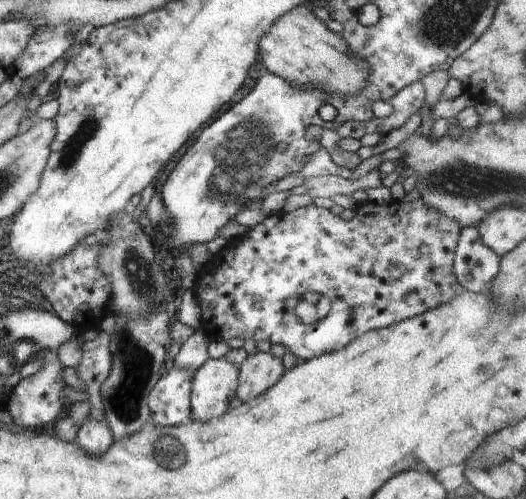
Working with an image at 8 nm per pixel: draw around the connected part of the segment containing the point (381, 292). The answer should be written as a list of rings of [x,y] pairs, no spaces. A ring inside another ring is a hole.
[[[422,198],[408,202],[392,199],[390,202],[382,205],[371,202],[368,199],[363,203],[359,203],[355,212],[356,215],[349,221],[346,221],[340,216],[335,215],[332,210],[311,204],[310,206],[295,209],[292,212],[284,212],[284,215],[280,215],[280,217],[278,217],[278,215],[271,215],[262,223],[258,223],[258,225],[245,231],[245,240],[236,243],[234,247],[228,245],[219,252],[213,254],[206,266],[197,274],[197,279],[192,287],[195,297],[197,298],[200,313],[202,311],[204,325],[208,327],[206,329],[214,329],[216,335],[220,336],[220,339],[234,339],[234,337],[240,337],[240,339],[244,339],[244,341],[247,339],[259,341],[260,339],[270,339],[270,335],[272,335],[278,327],[288,329],[290,325],[292,325],[292,327],[298,325],[298,329],[294,329],[294,339],[296,339],[296,335],[298,335],[298,341],[296,341],[298,345],[294,345],[294,347],[290,345],[290,349],[294,349],[294,355],[296,355],[296,353],[302,353],[302,355],[298,355],[298,360],[300,357],[308,357],[308,359],[311,360],[314,357],[314,353],[320,353],[320,349],[316,349],[316,347],[320,347],[320,345],[310,345],[310,347],[314,347],[314,349],[302,349],[300,345],[302,345],[302,343],[308,343],[308,341],[302,341],[302,339],[308,339],[308,329],[310,329],[310,341],[316,339],[316,337],[318,337],[318,341],[320,341],[322,331],[318,331],[318,335],[312,337],[312,331],[314,331],[314,329],[312,329],[312,327],[302,329],[304,324],[301,323],[300,318],[295,312],[295,307],[299,303],[299,299],[301,299],[302,295],[307,291],[317,291],[324,295],[324,297],[330,299],[331,309],[323,320],[328,321],[328,325],[332,325],[332,339],[334,339],[334,341],[340,341],[340,343],[344,343],[344,339],[346,339],[346,343],[350,343],[354,337],[362,337],[364,333],[368,333],[369,331],[386,329],[399,321],[412,319],[425,311],[442,305],[442,303],[448,303],[452,297],[464,293],[464,287],[458,283],[453,270],[454,252],[456,251],[456,247],[458,247],[458,237],[460,237],[461,230],[460,225],[458,225],[456,221],[448,219],[448,217],[440,213],[436,207],[424,203]]]

